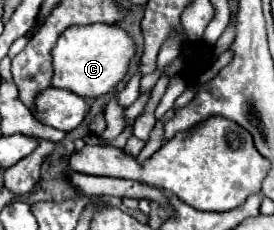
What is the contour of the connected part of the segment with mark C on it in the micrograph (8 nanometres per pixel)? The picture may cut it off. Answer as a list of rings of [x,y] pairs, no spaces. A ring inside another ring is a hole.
[[[102,23],[86,27],[70,27],[58,37],[56,47],[52,49],[54,57],[52,85],[70,89],[84,99],[96,99],[116,89],[116,85],[124,79],[134,55],[136,45],[122,27]]]

